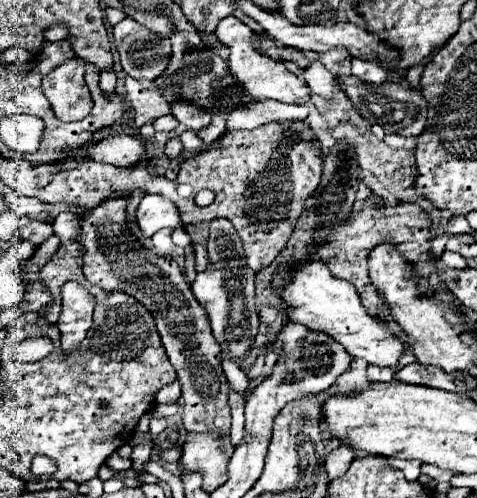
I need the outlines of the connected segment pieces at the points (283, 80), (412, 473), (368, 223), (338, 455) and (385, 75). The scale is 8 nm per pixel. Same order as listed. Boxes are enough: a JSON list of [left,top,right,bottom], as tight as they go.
[[216,16,310,104],[388,458,422,480],[318,198,434,318],[326,442,356,482],[352,58,390,84]]

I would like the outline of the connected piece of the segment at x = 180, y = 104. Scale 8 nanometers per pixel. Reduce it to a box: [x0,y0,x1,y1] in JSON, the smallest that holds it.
[170,100,210,130]

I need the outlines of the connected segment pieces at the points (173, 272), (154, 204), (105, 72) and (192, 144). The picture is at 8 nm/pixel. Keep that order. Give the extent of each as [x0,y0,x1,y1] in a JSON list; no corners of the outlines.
[[76,198,230,432],[136,194,182,238],[100,68,116,94],[182,132,219,150]]

